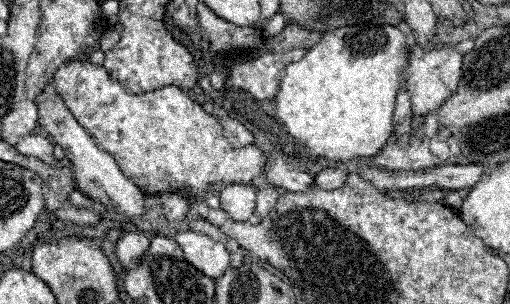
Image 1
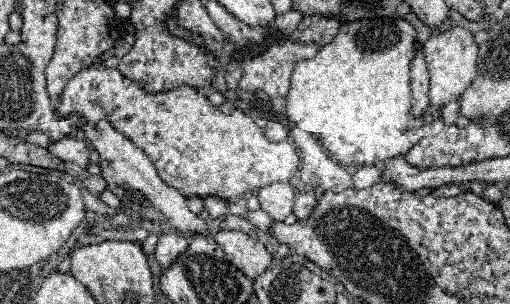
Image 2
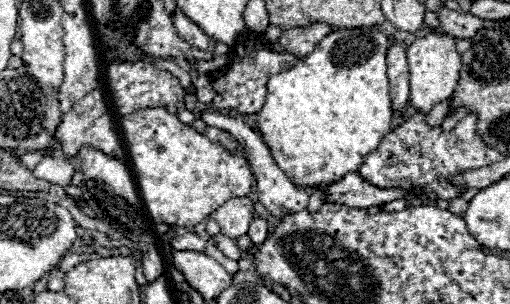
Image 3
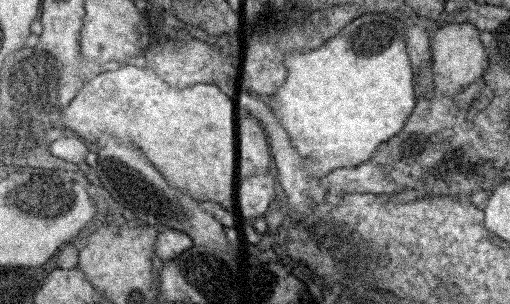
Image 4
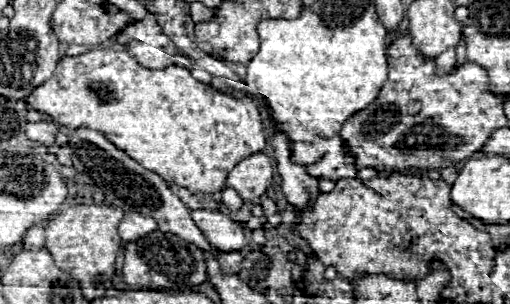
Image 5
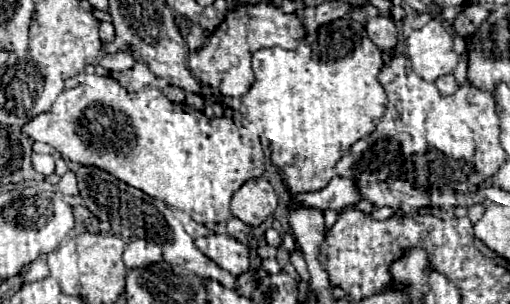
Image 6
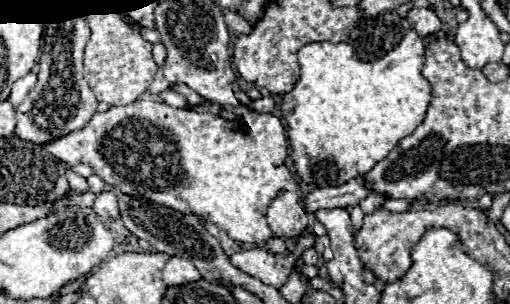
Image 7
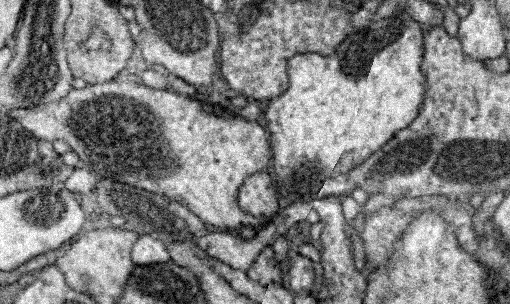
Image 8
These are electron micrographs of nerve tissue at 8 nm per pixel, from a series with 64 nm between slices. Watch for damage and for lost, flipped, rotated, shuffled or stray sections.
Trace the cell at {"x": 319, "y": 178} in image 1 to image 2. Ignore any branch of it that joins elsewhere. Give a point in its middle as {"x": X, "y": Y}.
{"x": 366, "y": 176}

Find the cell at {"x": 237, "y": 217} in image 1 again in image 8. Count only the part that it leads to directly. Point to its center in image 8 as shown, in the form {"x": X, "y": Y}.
{"x": 257, "y": 196}

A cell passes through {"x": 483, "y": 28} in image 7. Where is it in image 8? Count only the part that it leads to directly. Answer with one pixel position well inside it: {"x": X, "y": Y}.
{"x": 481, "y": 34}

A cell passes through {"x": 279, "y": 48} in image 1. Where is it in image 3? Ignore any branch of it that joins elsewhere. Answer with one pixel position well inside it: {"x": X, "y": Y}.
{"x": 300, "y": 42}

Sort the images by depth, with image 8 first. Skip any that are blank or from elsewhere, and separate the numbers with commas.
8, 7, 6, 5, 4, 3, 2, 1

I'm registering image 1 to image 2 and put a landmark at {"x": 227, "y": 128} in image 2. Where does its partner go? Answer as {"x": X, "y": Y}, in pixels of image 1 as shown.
{"x": 191, "y": 127}

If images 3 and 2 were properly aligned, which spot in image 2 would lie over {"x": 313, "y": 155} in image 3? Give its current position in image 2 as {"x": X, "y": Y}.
{"x": 355, "y": 139}

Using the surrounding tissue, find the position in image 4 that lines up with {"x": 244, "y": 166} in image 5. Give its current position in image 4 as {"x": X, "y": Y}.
{"x": 246, "y": 183}

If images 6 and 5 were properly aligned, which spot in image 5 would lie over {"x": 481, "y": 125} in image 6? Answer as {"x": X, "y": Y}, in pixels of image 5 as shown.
{"x": 483, "y": 96}

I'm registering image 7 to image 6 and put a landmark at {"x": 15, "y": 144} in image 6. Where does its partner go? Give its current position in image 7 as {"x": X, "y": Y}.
{"x": 49, "y": 168}

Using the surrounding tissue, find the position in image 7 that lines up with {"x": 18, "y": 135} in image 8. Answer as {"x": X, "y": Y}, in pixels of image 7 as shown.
{"x": 44, "y": 161}

